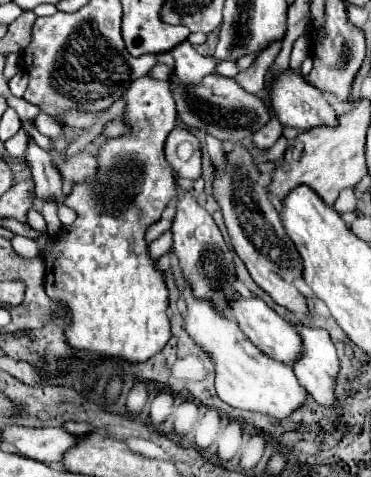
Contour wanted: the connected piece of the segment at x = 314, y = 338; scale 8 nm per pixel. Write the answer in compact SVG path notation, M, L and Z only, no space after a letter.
M294 324L302 338L302 354L292 364L298 382L312 394L318 404L334 404L334 378L338 374L338 356L324 328Z

